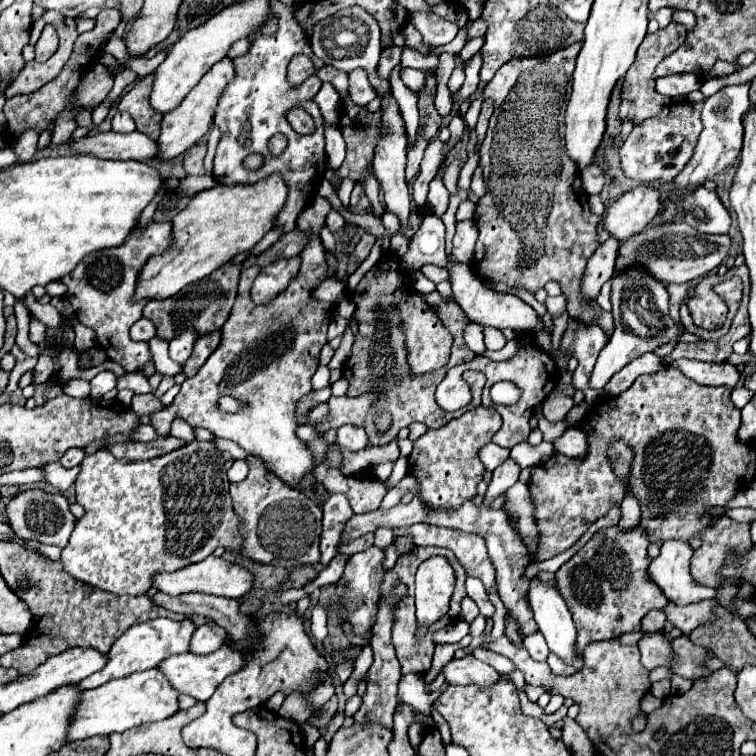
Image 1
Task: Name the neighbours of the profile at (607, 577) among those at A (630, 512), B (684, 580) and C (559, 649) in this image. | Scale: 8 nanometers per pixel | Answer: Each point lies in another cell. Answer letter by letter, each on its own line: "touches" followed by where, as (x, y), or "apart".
A: touches (629, 527)
B: touches (656, 583)
C: touches (572, 620)

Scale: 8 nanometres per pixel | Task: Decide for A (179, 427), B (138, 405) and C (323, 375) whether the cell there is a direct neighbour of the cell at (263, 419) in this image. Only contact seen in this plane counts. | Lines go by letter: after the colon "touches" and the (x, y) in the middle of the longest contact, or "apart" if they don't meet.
A: touches (182, 420)
B: touches (156, 411)
C: touches (312, 376)

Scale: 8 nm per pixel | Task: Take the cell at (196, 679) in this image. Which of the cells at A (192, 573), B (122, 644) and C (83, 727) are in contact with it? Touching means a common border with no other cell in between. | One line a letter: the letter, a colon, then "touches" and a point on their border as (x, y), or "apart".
A: apart
B: touches (172, 655)
C: touches (167, 680)

